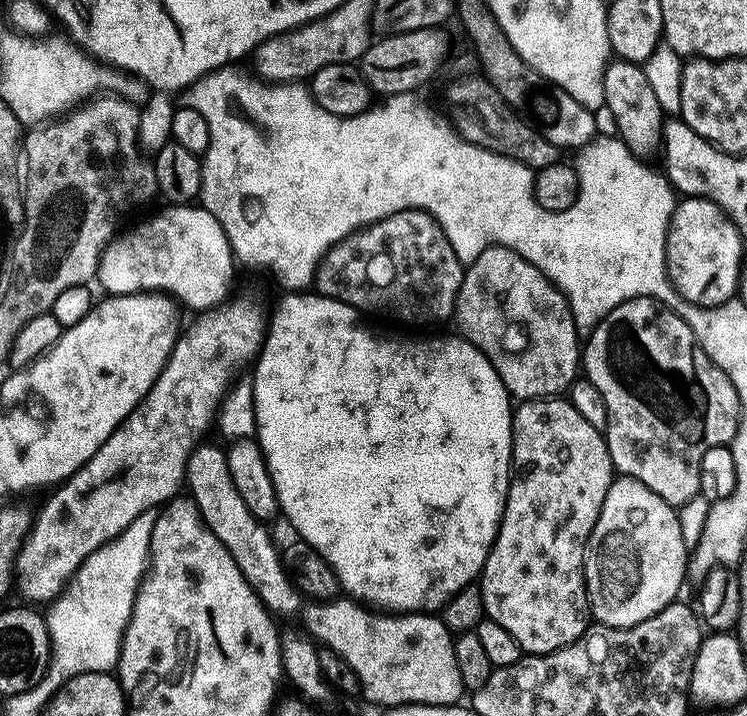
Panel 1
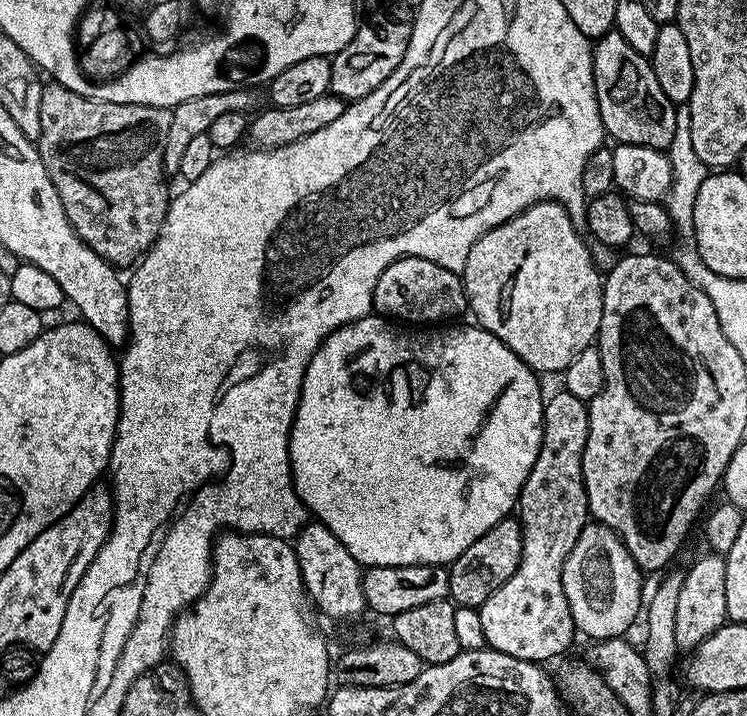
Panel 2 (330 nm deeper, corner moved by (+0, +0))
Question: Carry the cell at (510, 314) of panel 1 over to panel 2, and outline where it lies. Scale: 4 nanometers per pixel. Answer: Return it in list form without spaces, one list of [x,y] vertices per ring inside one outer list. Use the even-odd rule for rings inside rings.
[[[554,200],[531,204],[505,224],[482,234],[464,263],[464,292],[468,296],[471,315],[476,315],[475,323],[514,350],[514,354],[518,354],[518,358],[537,374],[563,373],[574,354],[589,348],[600,335],[604,301],[602,272],[596,269],[592,252],[584,245],[585,237],[580,237],[576,228],[563,204]]]

